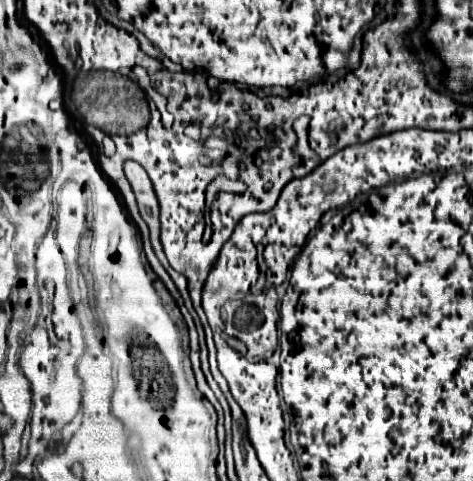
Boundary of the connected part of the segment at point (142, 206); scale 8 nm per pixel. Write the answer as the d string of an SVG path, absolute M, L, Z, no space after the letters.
M127 160L125 162L125 176L135 192L135 198L137 198L137 204L139 204L139 212L141 212L141 218L147 222L149 230L151 230L151 244L153 244L153 250L157 254L157 258L161 260L161 264L165 266L165 270L169 270L169 262L165 258L165 252L163 252L163 246L161 246L161 222L159 222L159 200L157 200L157 194L153 190L153 184L151 184L151 178L147 176L145 168L133 160Z

